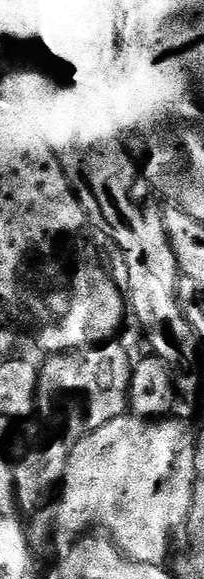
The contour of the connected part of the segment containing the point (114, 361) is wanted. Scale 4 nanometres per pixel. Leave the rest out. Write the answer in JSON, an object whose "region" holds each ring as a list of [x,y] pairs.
{"region":[[[102,342],[84,348],[75,348],[71,352],[58,352],[50,355],[46,364],[40,365],[39,386],[35,397],[36,407],[43,415],[49,416],[53,412],[53,404],[61,411],[63,419],[69,423],[69,428],[76,434],[94,432],[107,422],[126,415],[129,407],[129,387],[134,361],[129,360],[129,352],[117,342]]]}

